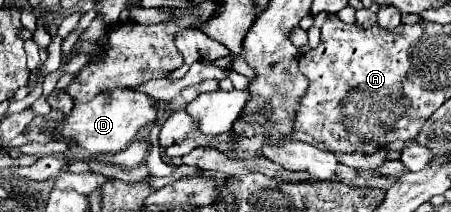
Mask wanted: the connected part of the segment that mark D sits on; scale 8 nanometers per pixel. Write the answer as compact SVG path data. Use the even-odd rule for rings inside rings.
M107 89L101 91L93 101L85 105L75 105L71 113L65 117L61 111L51 111L47 117L35 117L35 121L29 125L29 131L25 133L29 143L51 143L55 139L67 141L77 139L79 145L97 155L97 153L119 153L123 151L131 139L147 125L157 121L157 101L141 91L133 89Z

